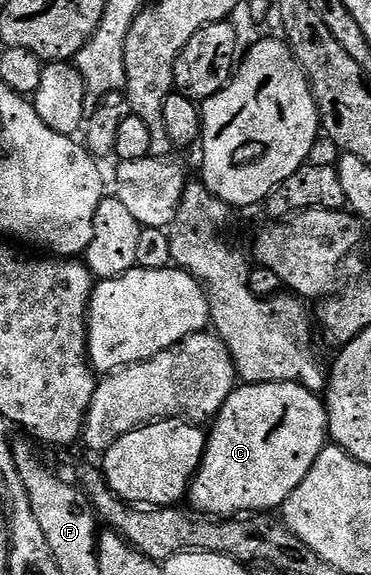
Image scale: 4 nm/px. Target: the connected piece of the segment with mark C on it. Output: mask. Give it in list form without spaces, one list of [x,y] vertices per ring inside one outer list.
[[[264,382],[263,384],[238,385],[231,392],[231,396],[227,396],[223,408],[217,413],[217,417],[212,419],[211,426],[213,428],[212,430],[210,428],[206,437],[204,460],[201,462],[196,476],[190,482],[187,496],[189,501],[191,500],[189,502],[190,507],[198,513],[224,519],[241,516],[246,512],[273,512],[280,508],[287,500],[287,496],[291,496],[291,492],[295,492],[295,488],[299,488],[299,484],[303,484],[303,476],[307,476],[307,472],[311,472],[311,464],[315,464],[319,452],[323,452],[329,438],[329,414],[325,411],[322,395],[313,394],[307,387],[300,386],[298,382]]]

